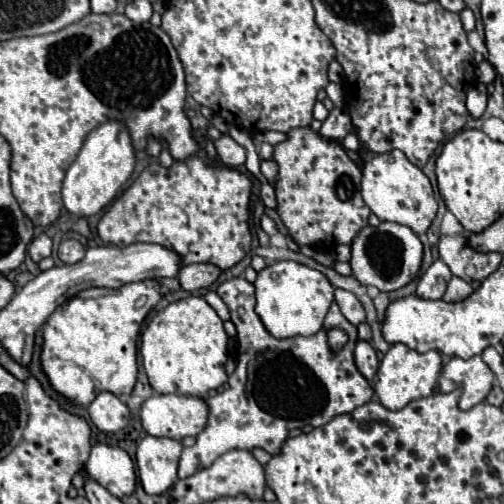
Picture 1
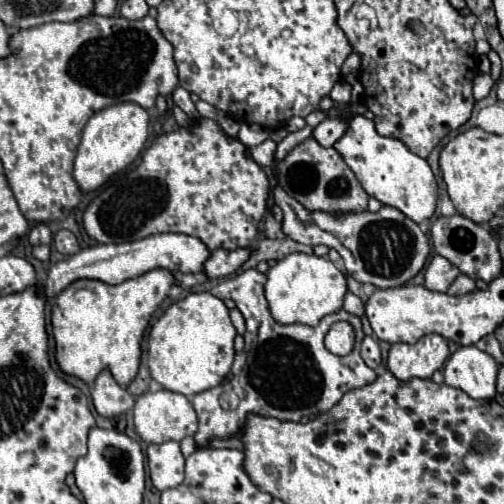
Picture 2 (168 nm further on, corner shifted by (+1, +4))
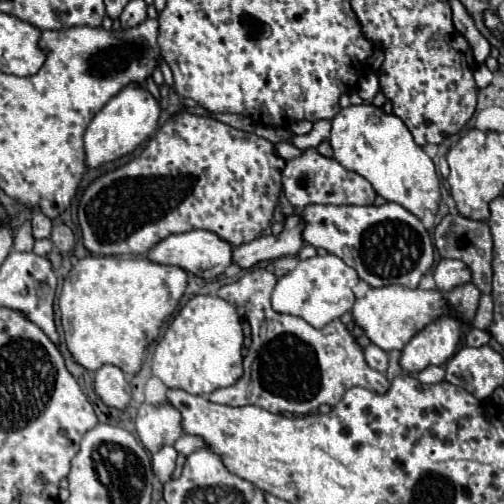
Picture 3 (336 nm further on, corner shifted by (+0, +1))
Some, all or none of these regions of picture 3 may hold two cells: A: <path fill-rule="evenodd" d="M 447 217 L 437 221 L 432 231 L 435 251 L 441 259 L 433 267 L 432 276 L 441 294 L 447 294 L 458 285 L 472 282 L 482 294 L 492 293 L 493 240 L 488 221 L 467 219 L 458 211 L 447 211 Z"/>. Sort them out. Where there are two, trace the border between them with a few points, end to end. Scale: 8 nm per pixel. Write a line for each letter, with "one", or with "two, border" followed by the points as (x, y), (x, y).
A: two, border (441, 258), (447, 257), (461, 260), (470, 271), (472, 281)

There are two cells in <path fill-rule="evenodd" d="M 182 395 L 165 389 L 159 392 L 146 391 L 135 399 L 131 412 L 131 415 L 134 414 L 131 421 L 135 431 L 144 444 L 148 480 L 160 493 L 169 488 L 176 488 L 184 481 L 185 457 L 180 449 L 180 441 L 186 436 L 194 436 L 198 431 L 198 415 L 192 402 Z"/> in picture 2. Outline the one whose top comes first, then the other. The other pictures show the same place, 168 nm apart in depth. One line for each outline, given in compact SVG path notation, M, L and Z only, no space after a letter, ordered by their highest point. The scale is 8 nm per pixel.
M159 390L159 392L146 391L135 399L134 407L131 418L135 426L135 431L140 436L142 444L147 446L149 444L162 444L163 442L176 441L179 442L186 438L191 437L198 431L198 415L194 410L192 402L171 390Z
M176 441L144 446L148 480L160 493L184 481L185 457L180 448Z

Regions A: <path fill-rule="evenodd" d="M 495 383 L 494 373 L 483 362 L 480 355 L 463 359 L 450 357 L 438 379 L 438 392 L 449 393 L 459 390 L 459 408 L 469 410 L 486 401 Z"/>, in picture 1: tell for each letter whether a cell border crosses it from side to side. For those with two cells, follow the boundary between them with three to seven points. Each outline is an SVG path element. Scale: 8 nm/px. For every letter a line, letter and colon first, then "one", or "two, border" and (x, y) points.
A: one

